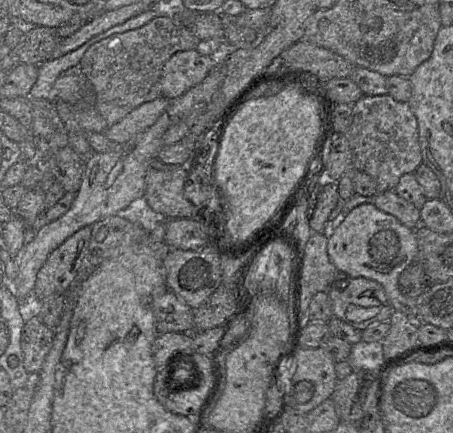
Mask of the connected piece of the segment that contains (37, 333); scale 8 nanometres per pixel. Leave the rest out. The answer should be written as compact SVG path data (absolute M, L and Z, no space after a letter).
M38 317L25 322L21 333L21 349L23 352L23 364L25 370L32 374L40 371L45 357L49 353L54 339L54 329L46 326Z

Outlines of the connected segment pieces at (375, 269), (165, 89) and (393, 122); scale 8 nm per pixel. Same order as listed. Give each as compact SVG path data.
M369 203L352 209L342 223L328 234L327 253L337 270L350 278L364 277L378 282L394 311L400 311L419 323L416 298L406 297L398 286L400 274L417 260L417 251L415 231Z
M197 50L175 53L163 66L161 96L175 99L202 82L216 65L216 57L203 56Z
M363 95L352 107L352 123L344 134L353 154L353 166L359 172L371 176L377 185L377 193L394 190L400 177L412 174L422 163L421 149L418 141L418 124L408 103L398 102L390 95Z

